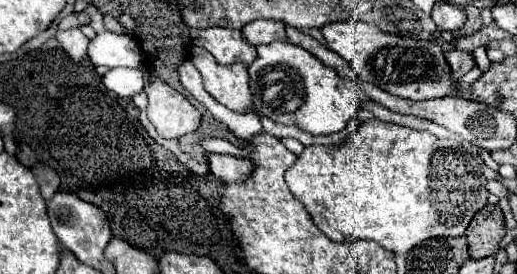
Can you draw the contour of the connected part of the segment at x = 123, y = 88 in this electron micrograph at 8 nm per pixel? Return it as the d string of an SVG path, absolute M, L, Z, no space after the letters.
M114 68L108 74L104 74L102 82L108 90L112 90L114 94L124 96L124 98L132 98L132 96L140 94L144 88L140 68Z

